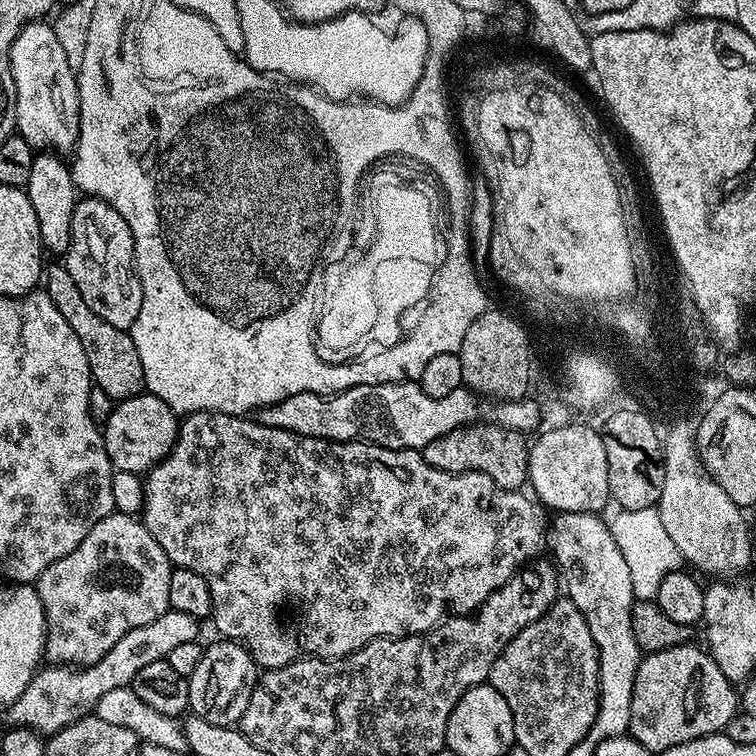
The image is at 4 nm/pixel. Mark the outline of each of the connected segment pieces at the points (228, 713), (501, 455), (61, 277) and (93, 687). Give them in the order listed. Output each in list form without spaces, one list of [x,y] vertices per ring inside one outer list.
[[[227,638],[217,639],[217,644],[207,645],[202,658],[188,682],[188,708],[191,715],[200,716],[206,722],[214,722],[214,726],[231,728],[239,725],[242,714],[246,714],[246,706],[250,702],[250,694],[256,689],[258,665],[243,644]]]
[[[489,422],[470,424],[456,428],[450,434],[440,436],[422,449],[426,462],[438,470],[447,472],[481,472],[503,488],[525,487],[528,479],[528,449],[525,437],[519,432],[500,428]]]
[[[56,262],[49,268],[47,265],[46,275],[42,280],[42,288],[43,291],[47,292],[50,302],[54,302],[56,309],[62,313],[62,318],[66,318],[66,322],[70,322],[70,330],[74,330],[74,334],[78,334],[78,342],[82,342],[82,350],[86,350],[86,362],[90,362],[93,385],[99,391],[101,388],[112,399],[112,402],[141,395],[145,391],[142,358],[138,358],[138,346],[134,346],[131,331],[118,326],[110,326],[110,322],[102,322],[102,318],[98,318],[98,314],[94,314],[94,310],[90,310],[90,306],[86,306],[82,294],[78,294],[78,286],[74,286],[74,278],[70,278],[70,274],[63,263]]]
[[[169,610],[154,618],[154,622],[138,626],[130,630],[130,634],[118,638],[118,642],[114,642],[114,646],[110,646],[110,650],[98,662],[83,666],[52,664],[41,667],[32,677],[30,686],[26,686],[24,693],[7,708],[7,723],[17,728],[33,728],[41,734],[61,732],[75,720],[89,715],[102,694],[129,687],[142,666],[150,666],[150,662],[155,660],[167,660],[170,650],[196,640],[200,627],[201,621],[190,614]]]

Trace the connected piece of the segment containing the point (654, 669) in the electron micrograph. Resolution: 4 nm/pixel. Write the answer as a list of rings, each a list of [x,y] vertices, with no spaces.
[[[689,642],[679,644],[670,650],[658,650],[657,652],[647,653],[641,659],[636,677],[634,678],[634,698],[630,702],[630,722],[628,723],[627,735],[632,736],[642,744],[651,754],[657,754],[660,751],[666,751],[670,747],[678,746],[680,743],[690,742],[692,739],[702,738],[704,735],[714,735],[723,733],[726,722],[730,722],[730,718],[734,718],[738,711],[738,688],[733,681],[730,681],[722,674],[722,670],[718,666],[718,662],[714,662],[714,658],[703,647],[695,648],[695,643]]]

